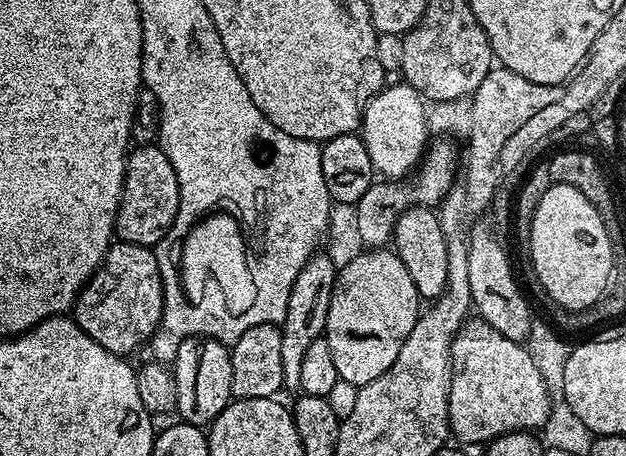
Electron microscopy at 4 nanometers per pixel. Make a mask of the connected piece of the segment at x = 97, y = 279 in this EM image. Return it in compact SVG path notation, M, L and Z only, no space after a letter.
M114 242L110 245L108 259L94 273L72 309L72 319L104 350L117 356L129 357L138 347L145 345L162 321L164 286L154 248L139 244Z

